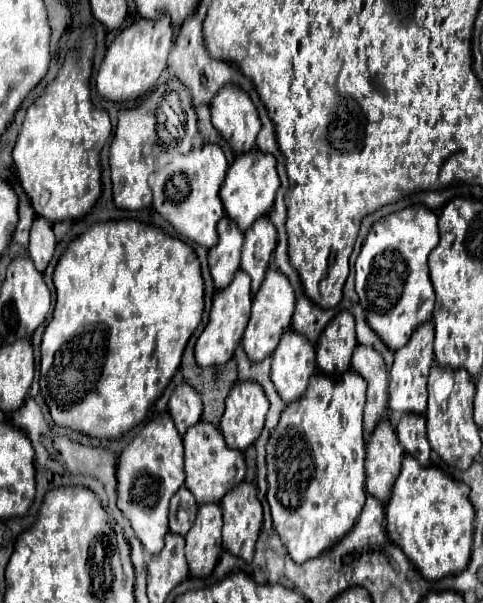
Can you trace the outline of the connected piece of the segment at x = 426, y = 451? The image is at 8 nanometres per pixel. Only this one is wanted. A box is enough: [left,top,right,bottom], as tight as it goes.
[396,414,430,466]

